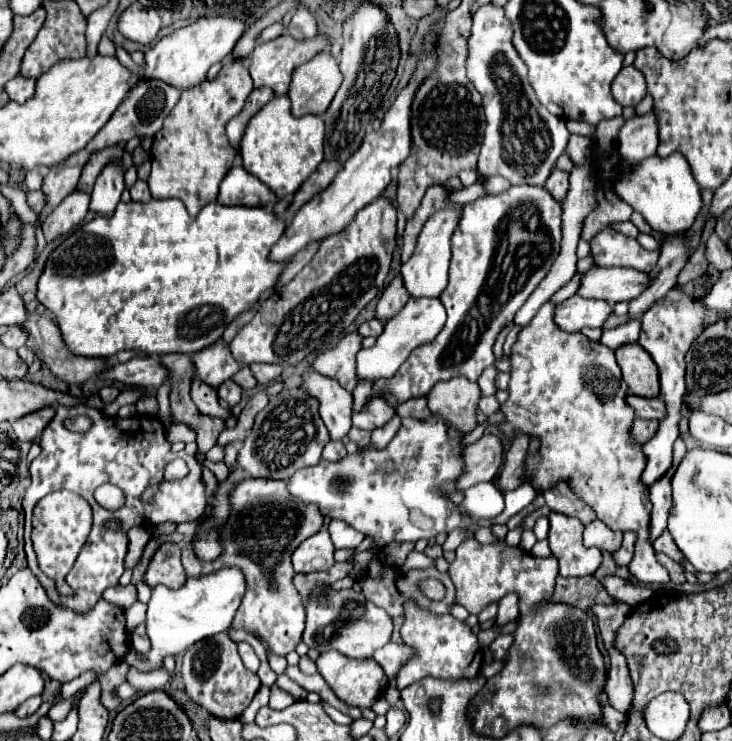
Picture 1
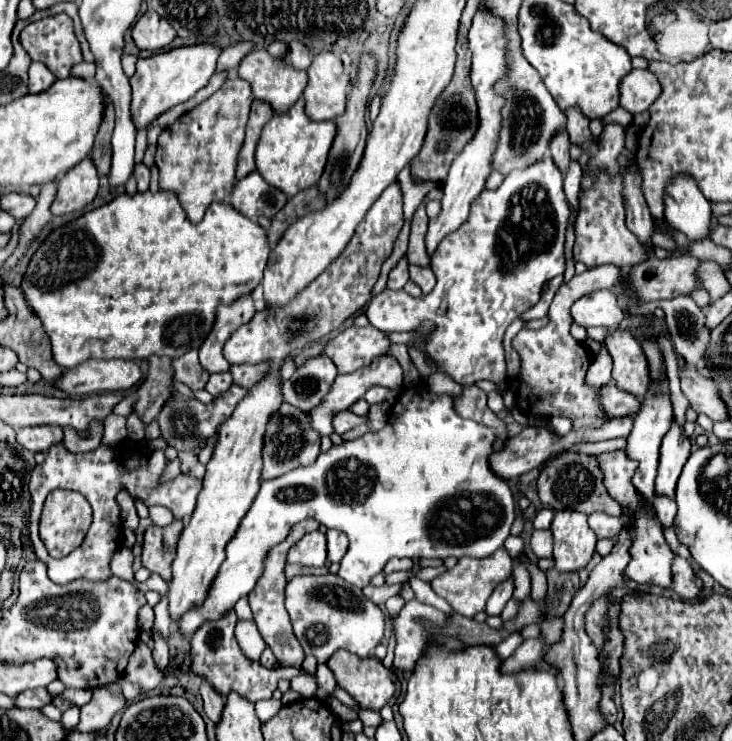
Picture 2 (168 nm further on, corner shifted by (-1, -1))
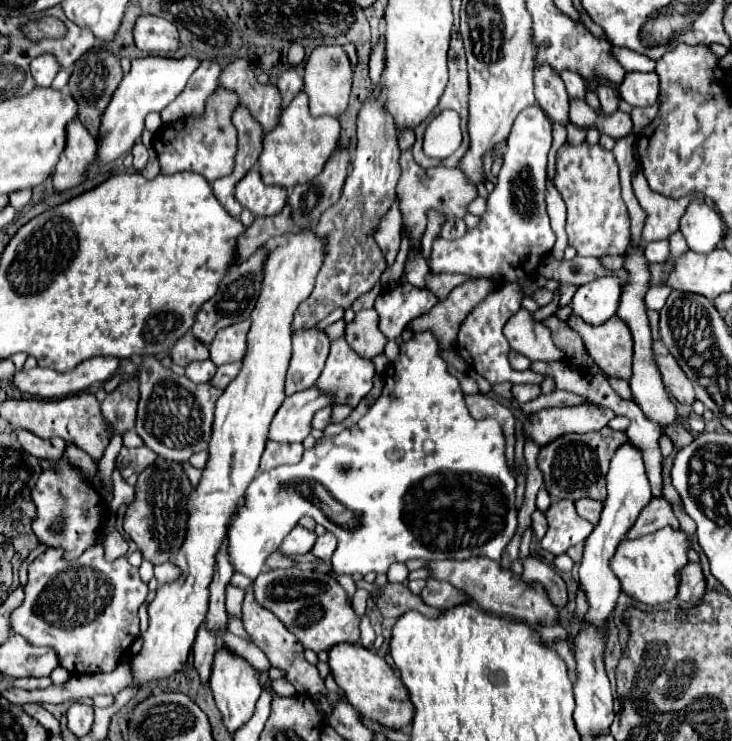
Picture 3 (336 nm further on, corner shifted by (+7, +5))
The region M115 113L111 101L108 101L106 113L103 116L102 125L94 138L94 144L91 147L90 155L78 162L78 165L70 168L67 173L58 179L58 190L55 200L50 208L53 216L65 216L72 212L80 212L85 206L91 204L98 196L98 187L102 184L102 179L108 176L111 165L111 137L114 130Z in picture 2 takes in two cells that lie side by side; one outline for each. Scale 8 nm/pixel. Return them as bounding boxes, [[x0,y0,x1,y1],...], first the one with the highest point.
[[90,101,115,179],[50,155,102,216]]

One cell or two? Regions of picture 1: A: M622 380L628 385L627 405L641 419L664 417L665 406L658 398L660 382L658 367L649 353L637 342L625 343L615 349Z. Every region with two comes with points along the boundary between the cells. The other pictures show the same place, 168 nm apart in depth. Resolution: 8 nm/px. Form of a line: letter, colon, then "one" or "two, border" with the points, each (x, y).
A: two, border (629, 392), (642, 397), (655, 396), (657, 398)

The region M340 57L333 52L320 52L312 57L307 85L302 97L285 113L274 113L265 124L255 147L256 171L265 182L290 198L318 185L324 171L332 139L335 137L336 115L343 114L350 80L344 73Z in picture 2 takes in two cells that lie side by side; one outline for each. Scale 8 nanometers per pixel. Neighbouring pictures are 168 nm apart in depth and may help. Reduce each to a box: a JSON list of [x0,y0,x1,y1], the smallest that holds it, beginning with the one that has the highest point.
[[303,52,350,121],[255,97,336,198]]

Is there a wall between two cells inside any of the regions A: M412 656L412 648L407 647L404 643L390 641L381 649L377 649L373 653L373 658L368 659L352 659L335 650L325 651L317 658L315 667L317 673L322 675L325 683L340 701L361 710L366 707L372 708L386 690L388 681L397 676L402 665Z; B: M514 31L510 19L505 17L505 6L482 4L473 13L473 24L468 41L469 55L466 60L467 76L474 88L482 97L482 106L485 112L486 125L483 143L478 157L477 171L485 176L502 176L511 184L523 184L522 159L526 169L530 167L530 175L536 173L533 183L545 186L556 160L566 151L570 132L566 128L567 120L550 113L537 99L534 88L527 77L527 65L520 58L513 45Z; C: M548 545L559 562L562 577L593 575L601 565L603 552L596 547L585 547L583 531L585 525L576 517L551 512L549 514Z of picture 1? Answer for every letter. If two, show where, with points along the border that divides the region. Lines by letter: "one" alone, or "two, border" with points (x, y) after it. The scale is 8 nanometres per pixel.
A: two, border (372, 658), (381, 666), (382, 672), (388, 680)
B: one
C: one

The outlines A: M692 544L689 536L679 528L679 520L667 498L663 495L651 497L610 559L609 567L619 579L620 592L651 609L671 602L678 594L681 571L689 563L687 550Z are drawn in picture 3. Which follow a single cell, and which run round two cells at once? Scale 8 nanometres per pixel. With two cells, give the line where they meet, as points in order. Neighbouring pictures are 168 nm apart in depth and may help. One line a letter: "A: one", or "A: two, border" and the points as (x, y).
A: two, border (678, 527), (667, 525), (650, 533), (626, 539)

